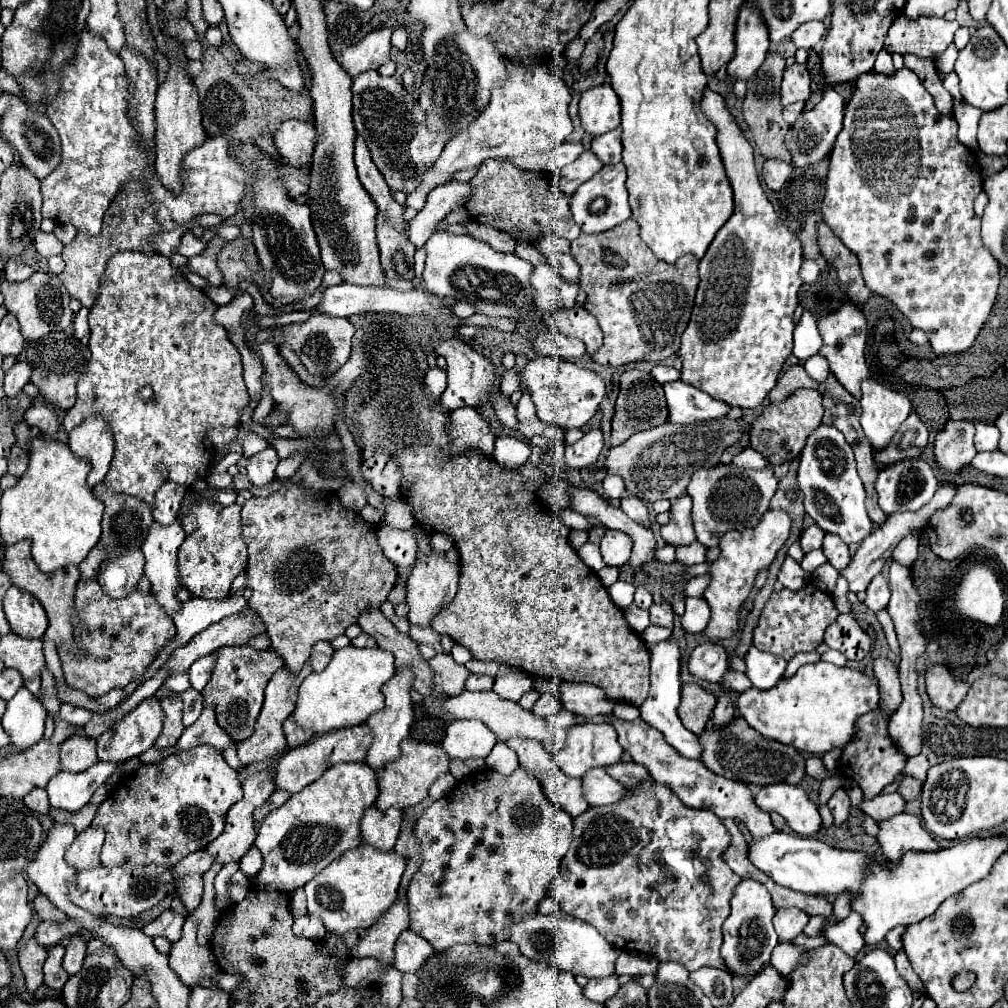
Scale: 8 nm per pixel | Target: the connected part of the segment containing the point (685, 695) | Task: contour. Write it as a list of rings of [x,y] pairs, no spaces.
[[[683,683],[679,717],[689,731],[693,731],[695,735],[701,735],[713,715],[715,705],[717,705],[717,699],[713,693],[709,693],[707,689],[695,683]]]

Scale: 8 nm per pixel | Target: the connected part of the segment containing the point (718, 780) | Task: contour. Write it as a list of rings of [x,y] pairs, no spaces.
[[[613,713],[605,715],[605,719],[609,719],[609,723],[615,727],[621,747],[633,757],[633,761],[641,763],[649,771],[649,775],[653,775],[655,781],[669,785],[687,807],[709,809],[721,819],[739,819],[745,823],[745,827],[751,831],[755,839],[763,839],[765,835],[773,835],[773,831],[777,831],[771,823],[769,813],[763,813],[757,809],[753,795],[745,783],[715,775],[703,763],[681,757],[669,743],[665,743],[665,737],[657,729],[649,727],[643,719],[623,721],[623,719],[617,719]]]

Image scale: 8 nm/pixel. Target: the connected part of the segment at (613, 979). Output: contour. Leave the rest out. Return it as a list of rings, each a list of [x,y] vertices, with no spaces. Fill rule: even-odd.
[[[609,975],[609,979],[591,979],[585,987],[583,987],[583,993],[587,999],[591,1001],[597,1001],[597,1003],[603,1003],[607,999],[611,999],[619,989],[619,981],[617,981],[617,975]]]

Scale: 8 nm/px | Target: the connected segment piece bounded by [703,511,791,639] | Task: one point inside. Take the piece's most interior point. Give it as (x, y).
(743, 553)

